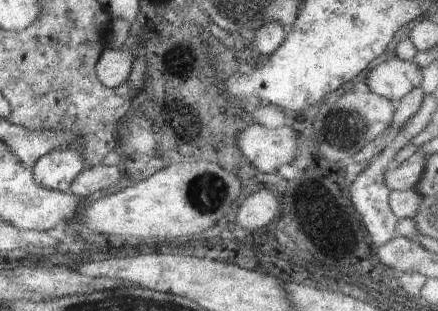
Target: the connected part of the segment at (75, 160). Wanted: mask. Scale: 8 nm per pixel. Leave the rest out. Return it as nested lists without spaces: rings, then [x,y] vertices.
[[[64,148],[51,150],[32,168],[33,181],[37,185],[70,194],[71,183],[85,169],[85,165],[83,155]]]

